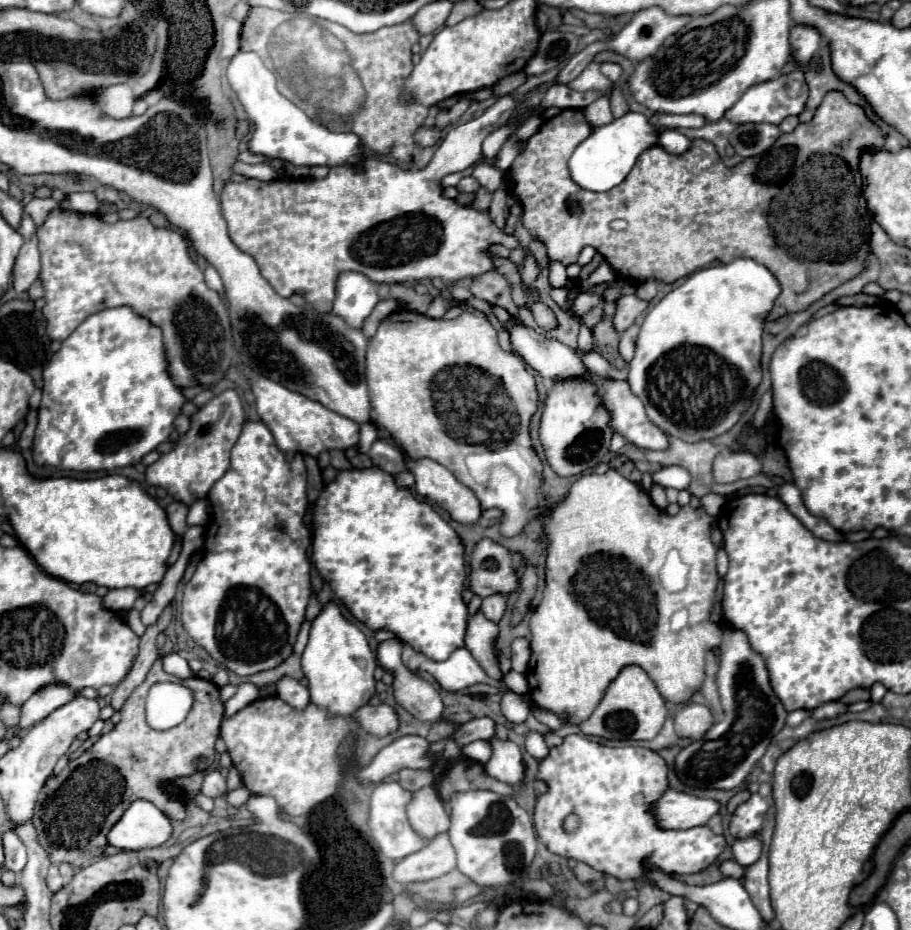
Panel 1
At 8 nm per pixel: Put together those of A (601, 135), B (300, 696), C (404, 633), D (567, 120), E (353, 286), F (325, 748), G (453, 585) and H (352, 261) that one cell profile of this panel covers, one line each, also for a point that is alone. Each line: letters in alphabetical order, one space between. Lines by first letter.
A
B
C G
D
E
F
H

